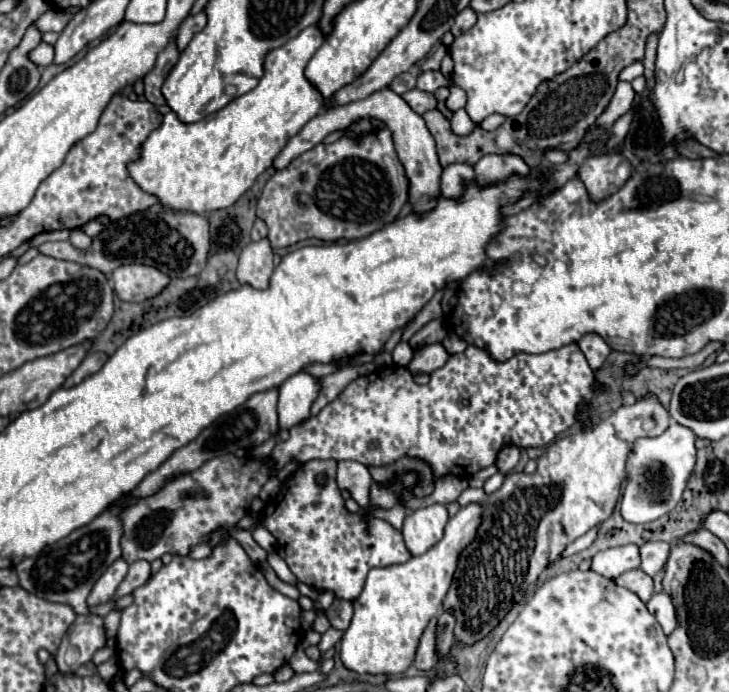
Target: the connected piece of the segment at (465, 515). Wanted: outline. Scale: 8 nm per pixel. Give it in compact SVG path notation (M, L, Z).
M469 503L461 507L445 527L445 537L427 553L411 557L405 563L375 567L367 575L363 593L353 601L353 619L341 639L341 661L355 673L399 675L415 659L419 637L433 617L439 615L443 599L453 581L461 551L475 539L483 521L483 505Z

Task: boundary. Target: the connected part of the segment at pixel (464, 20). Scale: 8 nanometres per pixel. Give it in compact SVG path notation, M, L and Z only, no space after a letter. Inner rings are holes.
M465 7L465 9L457 15L457 19L455 19L455 25L453 25L451 33L453 33L455 37L459 37L459 35L461 35L461 33L465 33L467 29L471 29L471 27L475 25L475 21L477 21L477 13L475 13L471 7Z

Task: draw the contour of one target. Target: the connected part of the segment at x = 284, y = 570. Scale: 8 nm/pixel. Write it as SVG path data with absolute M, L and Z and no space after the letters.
M273 551L269 553L267 561L282 581L294 586L296 585L298 581L297 578L291 573L287 564L277 552Z

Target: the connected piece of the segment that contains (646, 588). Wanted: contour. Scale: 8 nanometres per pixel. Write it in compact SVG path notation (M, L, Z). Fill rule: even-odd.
M641 569L625 571L623 575L619 575L615 579L615 583L631 589L633 593L637 593L643 603L647 603L651 599L651 595L653 595L653 579L647 573L643 573Z

